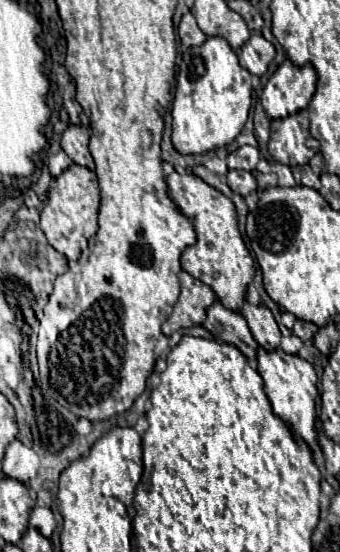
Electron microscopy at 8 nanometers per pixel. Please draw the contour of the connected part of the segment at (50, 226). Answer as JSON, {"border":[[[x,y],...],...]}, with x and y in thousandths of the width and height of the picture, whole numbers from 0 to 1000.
{"border":[[[209,299],[156,328],[156,339],[144,342],[138,371],[121,382],[121,415],[162,455],[185,458],[203,473],[226,473],[238,462],[238,433],[250,444],[250,437],[274,429],[291,415],[285,386],[291,386],[291,335],[279,313],[238,299]]]}

